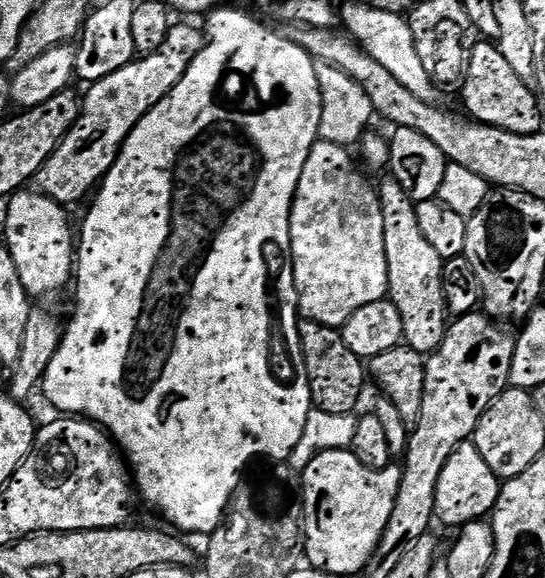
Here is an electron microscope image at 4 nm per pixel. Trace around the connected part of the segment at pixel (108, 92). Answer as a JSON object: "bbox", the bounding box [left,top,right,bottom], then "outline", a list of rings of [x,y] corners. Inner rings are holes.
{"bbox":[34,23,206,206],"outline":[[[173,23],[170,34],[166,34],[166,42],[162,42],[162,47],[154,50],[154,54],[131,60],[129,64],[122,66],[122,70],[114,70],[114,74],[87,85],[88,93],[83,93],[78,122],[74,122],[74,126],[66,134],[58,150],[54,150],[54,154],[40,167],[38,174],[34,177],[35,187],[43,195],[65,206],[76,204],[79,200],[87,201],[93,195],[94,189],[103,180],[104,175],[114,166],[120,147],[124,145],[134,126],[138,126],[138,122],[142,122],[142,118],[150,114],[150,110],[154,110],[154,106],[158,106],[158,102],[162,102],[162,98],[166,98],[170,90],[174,90],[174,86],[178,86],[190,62],[194,62],[194,58],[198,58],[198,54],[203,50],[206,43],[205,33],[201,29],[200,33],[192,25],[195,23],[184,23],[188,24]]]}

